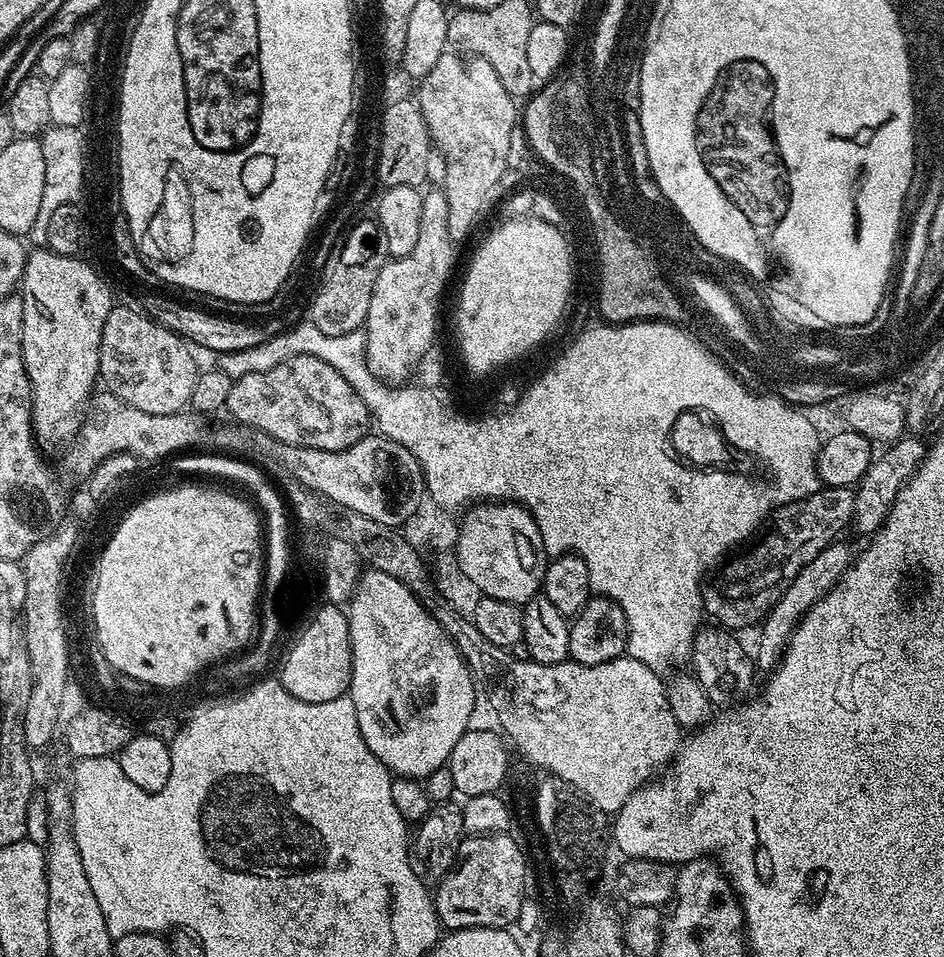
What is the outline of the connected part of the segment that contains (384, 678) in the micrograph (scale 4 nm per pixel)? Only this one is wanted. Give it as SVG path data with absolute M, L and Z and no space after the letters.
M368 566L361 571L346 611L352 651L350 695L358 714L358 730L362 730L366 746L370 746L374 758L382 761L397 777L425 778L432 775L447 765L454 742L458 742L473 723L478 684L466 660L410 588L382 570Z

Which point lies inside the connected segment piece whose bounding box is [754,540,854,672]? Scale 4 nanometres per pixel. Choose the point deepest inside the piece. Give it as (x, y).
(819, 576)

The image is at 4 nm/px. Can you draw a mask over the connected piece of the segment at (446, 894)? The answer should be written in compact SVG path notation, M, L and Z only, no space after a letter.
M512 834L468 836L456 852L452 868L434 892L436 916L445 929L472 927L505 928L515 925L521 909L523 890L530 879L524 852Z

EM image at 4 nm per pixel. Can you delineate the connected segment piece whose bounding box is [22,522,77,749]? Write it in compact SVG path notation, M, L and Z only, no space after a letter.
M64 522L52 535L38 542L23 556L22 567L26 578L26 602L24 603L24 621L28 623L28 641L31 648L32 668L35 669L35 695L32 696L28 711L28 743L29 749L43 744L52 731L56 718L57 704L63 691L65 675L64 637L61 636L60 624L63 621L64 600L60 596L60 587L66 583L65 558L71 549L75 523Z

